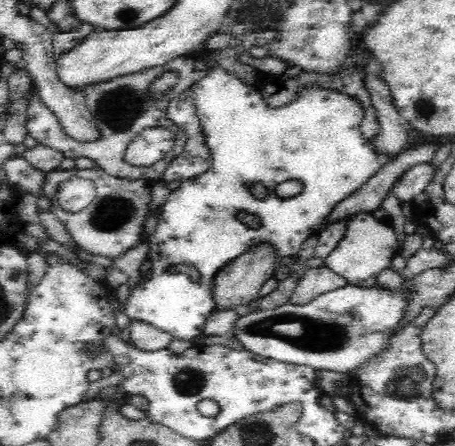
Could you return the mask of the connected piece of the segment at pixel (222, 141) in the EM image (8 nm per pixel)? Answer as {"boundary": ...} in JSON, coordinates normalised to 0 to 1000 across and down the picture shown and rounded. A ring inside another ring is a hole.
{"boundary":[[[466,146],[457,168],[433,179],[420,202],[426,206],[433,267],[466,350],[466,374],[437,395],[402,404],[389,424],[369,435],[345,484],[341,522],[325,531],[330,563],[323,578],[334,599],[325,617],[310,632],[301,632],[284,673],[264,697],[277,720],[323,722],[376,749],[389,762],[424,767],[448,744],[451,722],[470,700],[475,677],[468,664],[468,619],[475,619],[486,601],[547,556],[574,545],[600,549],[615,585],[624,576],[651,574],[662,547],[692,527],[705,502],[714,500],[714,489],[730,475],[732,464],[789,426],[851,365],[868,357],[877,341],[859,348],[824,336],[820,321],[791,298],[791,274],[800,260],[793,231],[776,217],[725,206],[723,200],[675,197],[662,206],[662,215],[644,224],[644,233],[635,231],[635,238],[622,242],[596,242],[569,215],[569,206],[580,204],[556,193],[541,168],[514,155]],[[538,197],[547,206],[547,220],[538,220],[534,211]],[[631,404],[659,406],[668,417],[666,426],[640,442],[613,442],[604,422]],[[547,408],[571,408],[587,422],[591,439],[578,448],[556,442],[547,428]],[[525,471],[567,484],[569,509],[543,509],[525,496],[519,489]],[[393,594],[424,596],[437,610],[437,628],[420,628],[420,619],[389,605],[387,599]]]}

